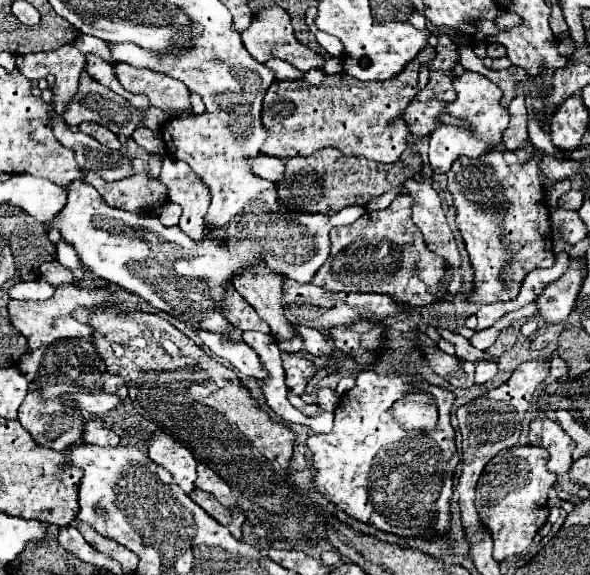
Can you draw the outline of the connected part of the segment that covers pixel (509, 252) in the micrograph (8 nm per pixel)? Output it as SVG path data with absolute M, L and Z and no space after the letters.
M532 143L524 145L518 151L488 151L478 159L460 157L452 163L448 171L448 191L454 197L456 205L456 225L464 237L466 251L470 255L470 265L474 271L474 287L468 295L468 303L494 303L494 301L510 301L518 295L520 283L528 271L536 267L552 267L554 253L552 253L552 231L548 223L548 209L542 189L542 177L550 181L562 181L572 177L572 163L566 159L554 157L538 157L536 147Z

